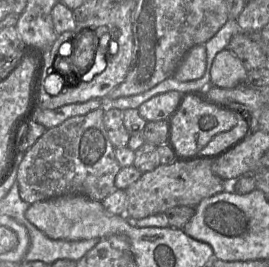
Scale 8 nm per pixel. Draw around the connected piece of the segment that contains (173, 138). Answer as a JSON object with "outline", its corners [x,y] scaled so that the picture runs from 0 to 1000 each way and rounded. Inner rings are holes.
{"outline":[[[695,363],[632,461],[632,528],[662,577],[691,592],[751,581],[743,566],[814,498],[859,487],[881,442],[851,419],[814,412],[729,363]]]}

